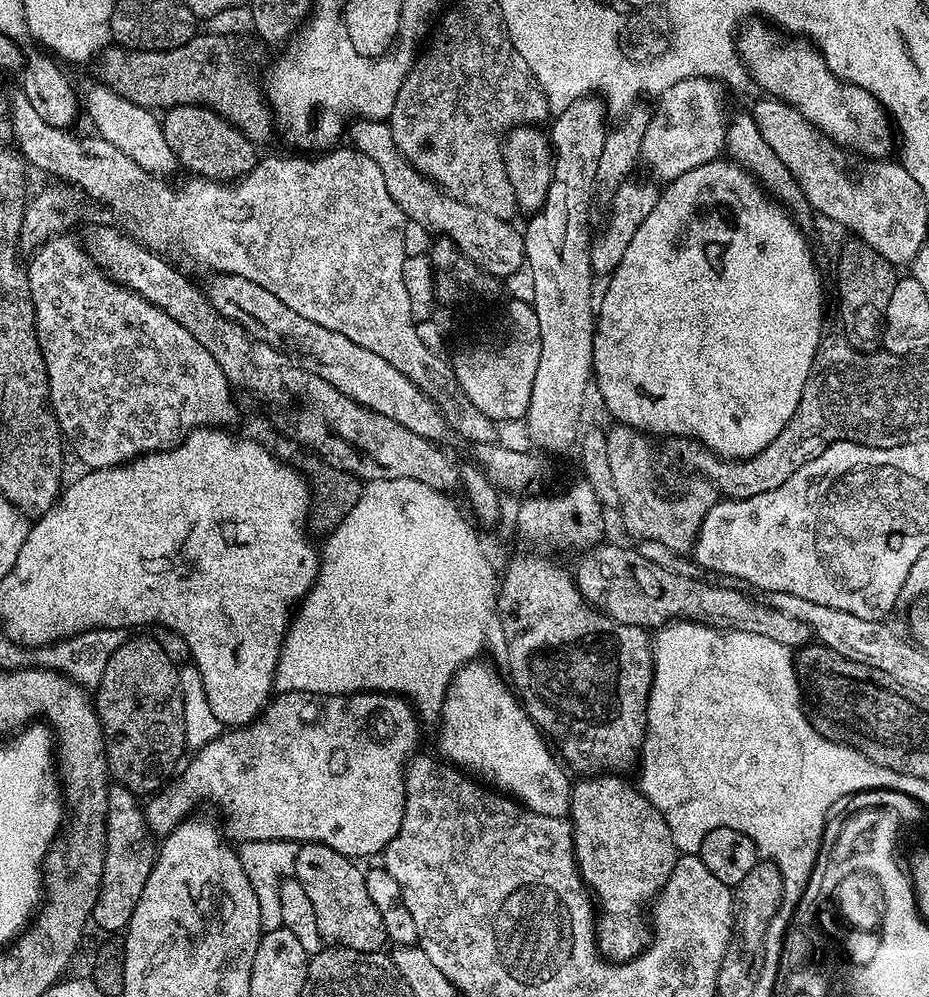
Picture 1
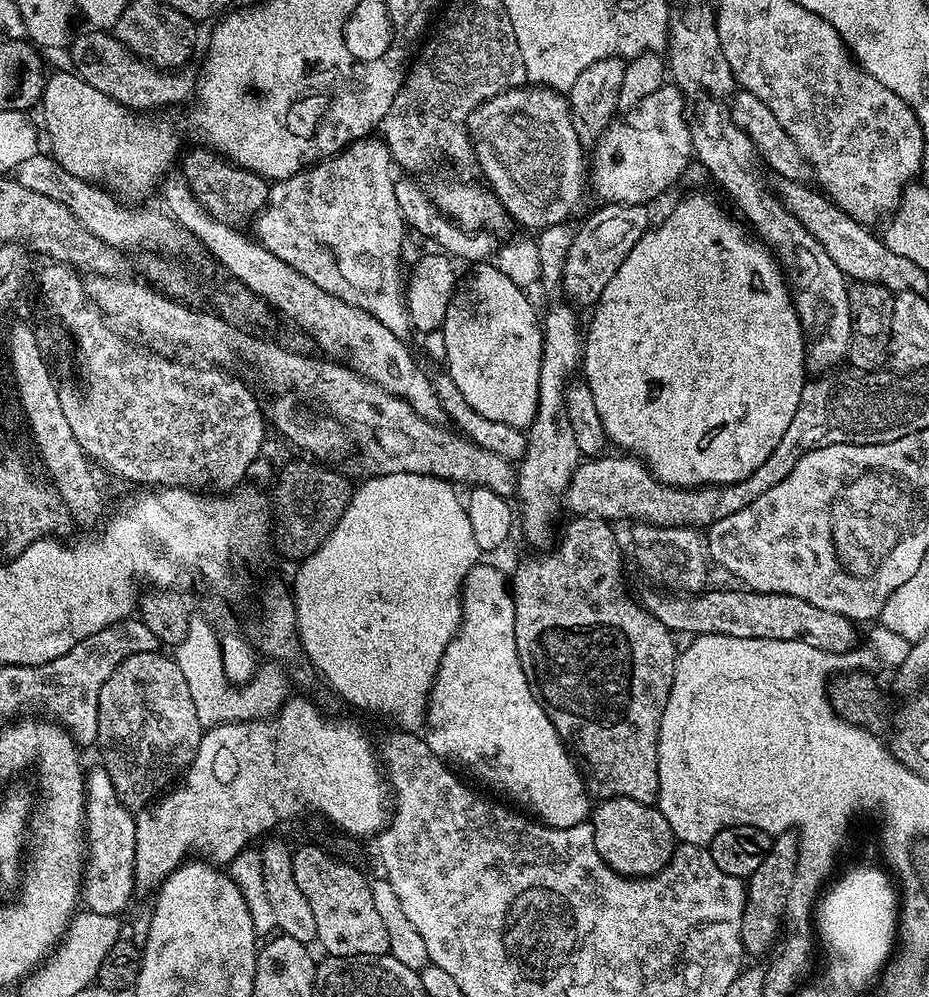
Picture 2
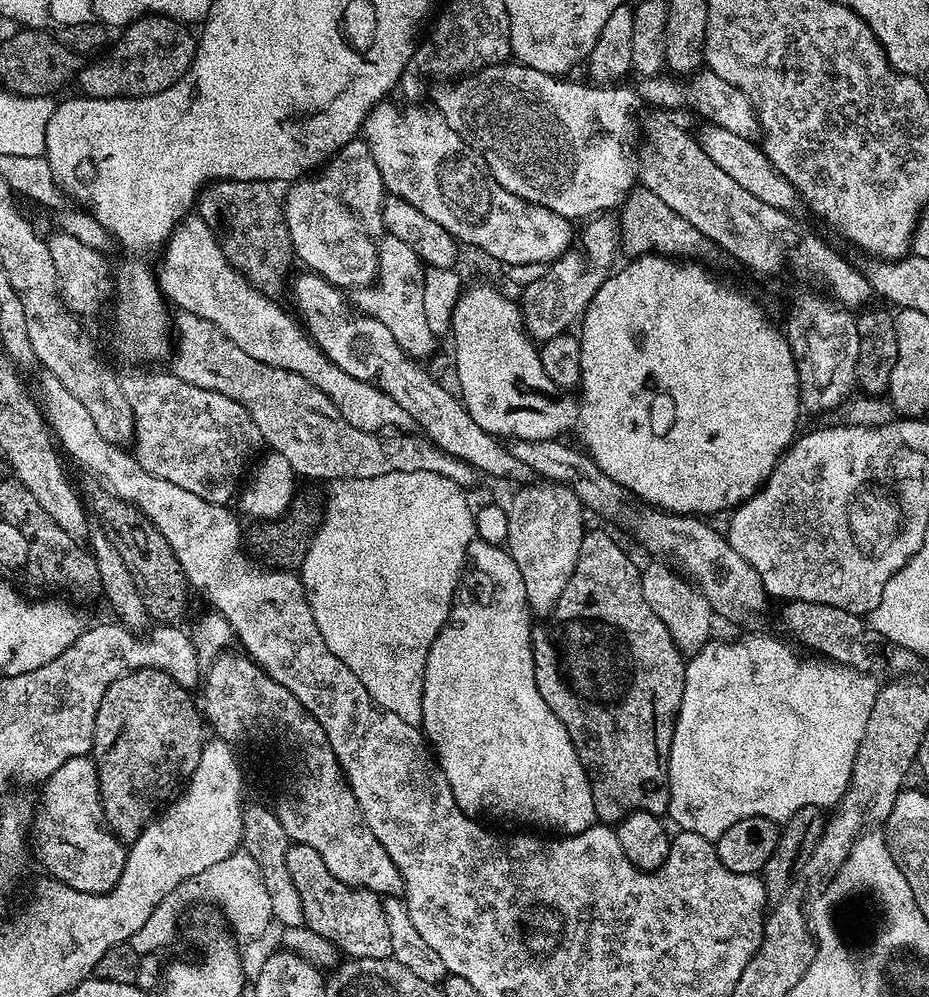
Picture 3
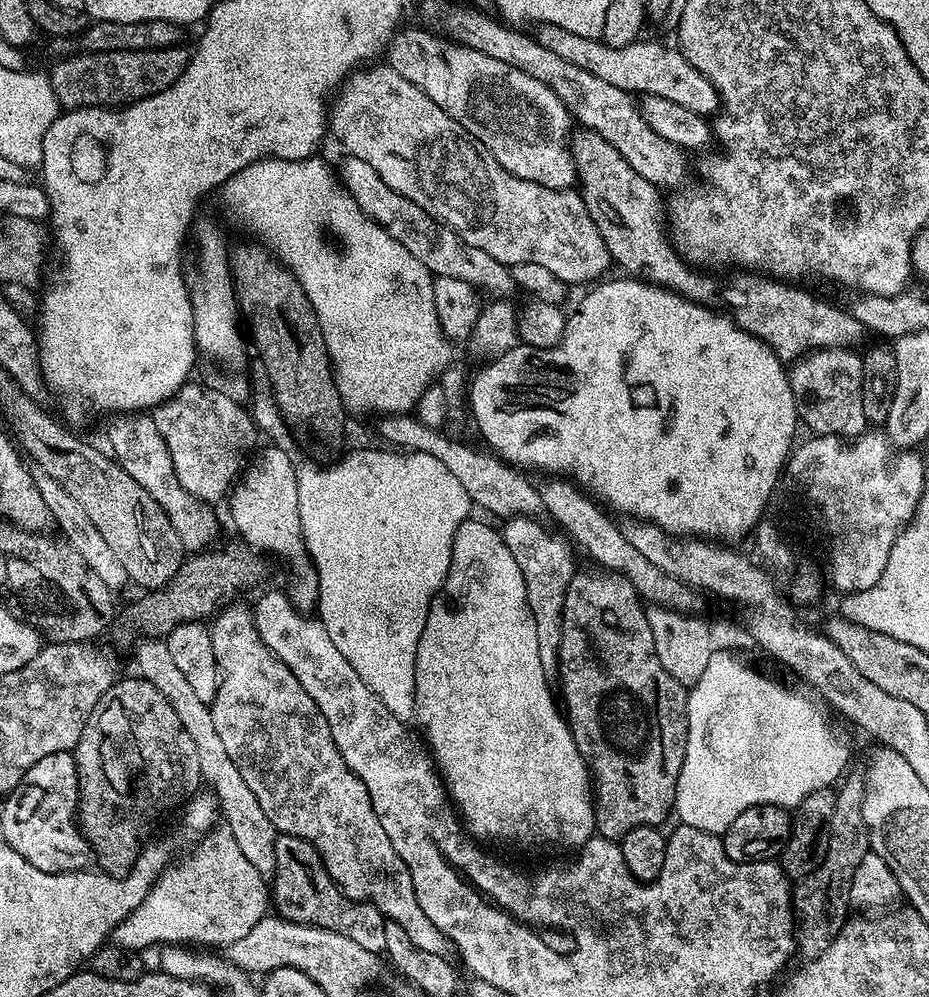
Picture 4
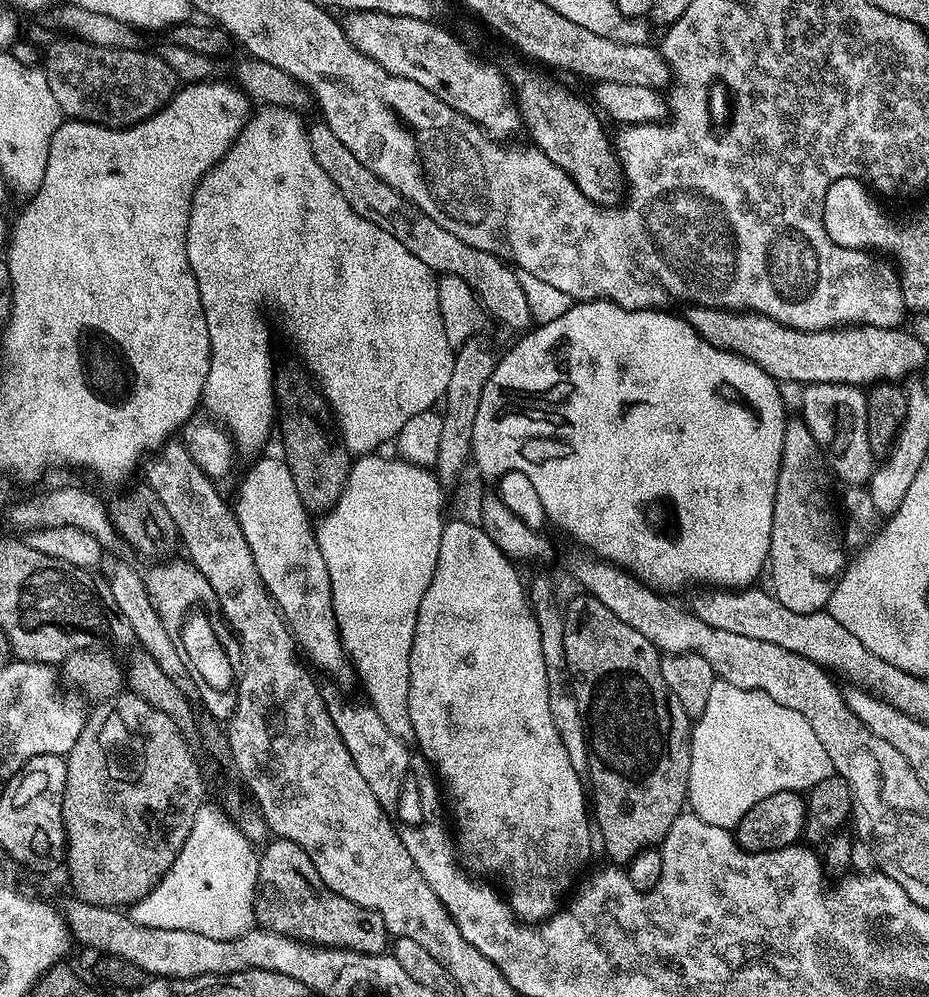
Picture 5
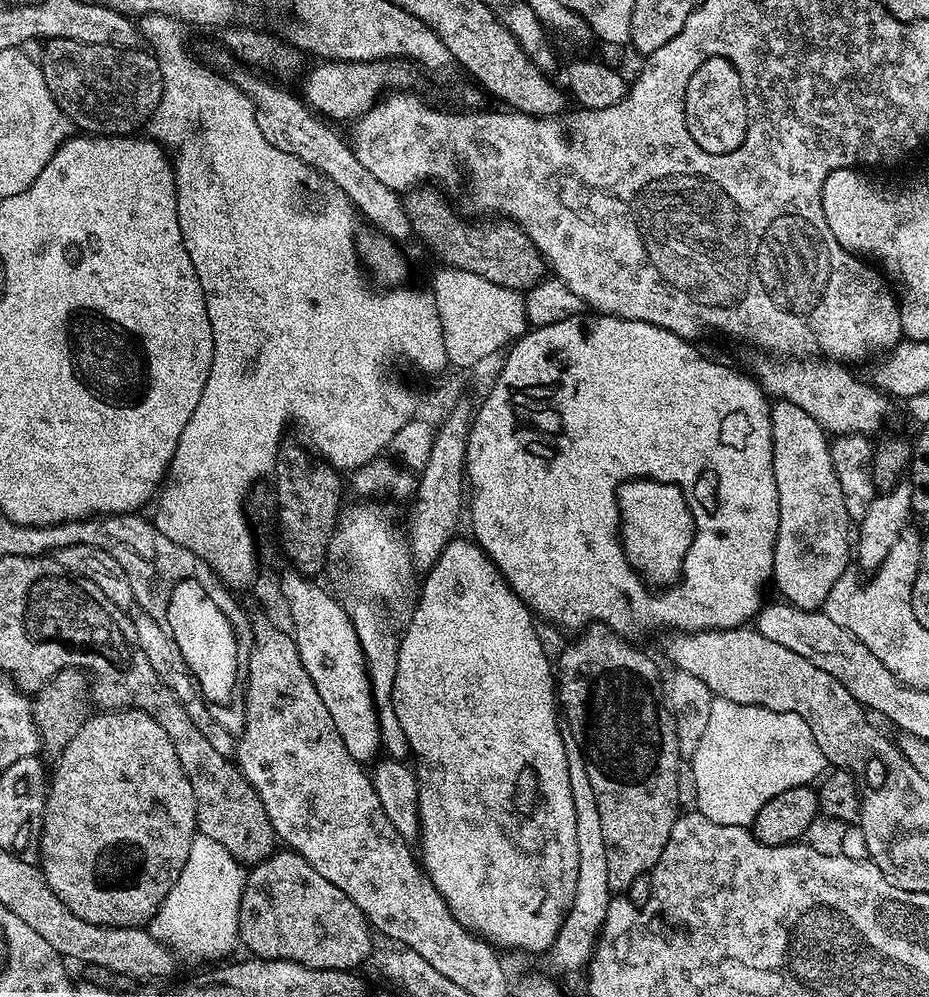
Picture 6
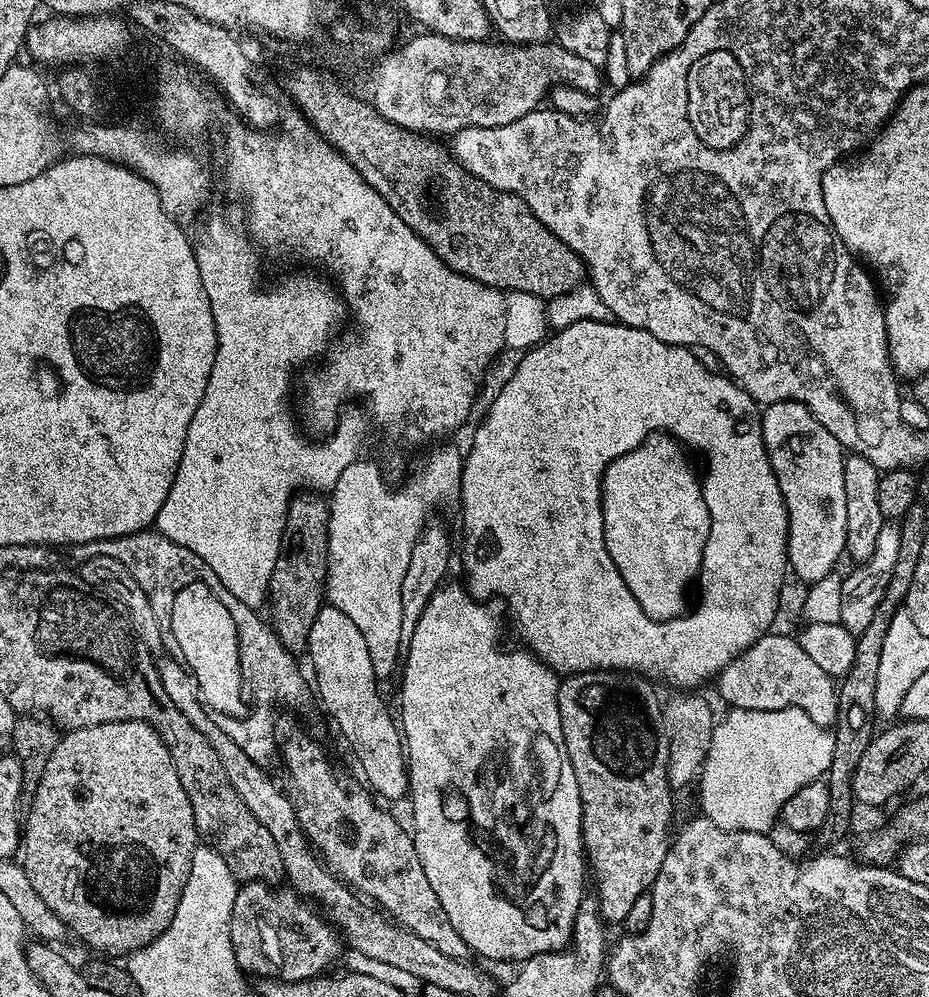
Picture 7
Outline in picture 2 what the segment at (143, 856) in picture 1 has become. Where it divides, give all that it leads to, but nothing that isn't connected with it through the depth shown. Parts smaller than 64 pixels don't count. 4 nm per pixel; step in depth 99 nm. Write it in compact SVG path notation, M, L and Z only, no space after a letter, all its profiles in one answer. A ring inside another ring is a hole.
M102 766L88 768L84 777L84 823L86 825L86 863L82 885L82 904L87 911L120 916L128 908L136 887L136 818L133 809L118 798L110 774Z

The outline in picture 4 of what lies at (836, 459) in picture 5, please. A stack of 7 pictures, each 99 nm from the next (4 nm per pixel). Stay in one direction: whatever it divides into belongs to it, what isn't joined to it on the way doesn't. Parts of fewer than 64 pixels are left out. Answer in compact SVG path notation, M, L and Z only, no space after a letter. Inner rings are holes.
M817 348L806 356L801 356L788 373L790 390L794 394L796 414L801 425L809 428L809 433L818 436L839 436L855 438L863 436L869 427L866 415L862 412L863 362L851 348Z

